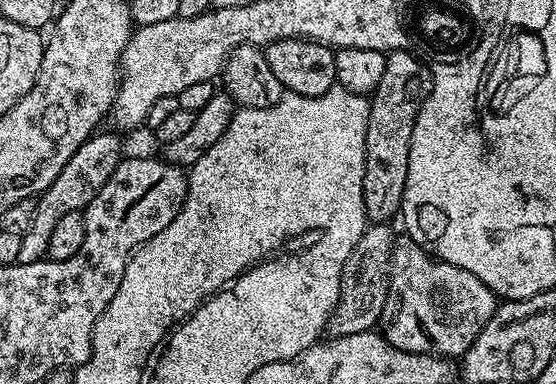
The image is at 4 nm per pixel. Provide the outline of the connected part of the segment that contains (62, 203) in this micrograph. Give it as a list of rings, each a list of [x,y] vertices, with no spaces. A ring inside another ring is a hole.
[[[102,133],[91,134],[88,141],[80,144],[80,148],[76,148],[72,160],[68,160],[68,164],[64,164],[60,176],[56,176],[56,180],[52,180],[52,184],[37,199],[32,224],[28,228],[28,232],[22,234],[20,240],[20,256],[17,264],[32,264],[43,261],[46,258],[46,249],[48,248],[48,236],[52,236],[56,223],[63,216],[68,216],[68,212],[85,211],[86,205],[94,199],[96,192],[100,192],[100,188],[104,188],[108,176],[112,176],[112,172],[122,161],[124,151],[122,151],[121,140],[117,138],[119,135],[117,133],[114,133],[115,135]]]

